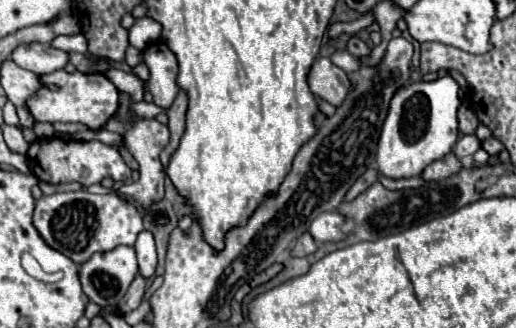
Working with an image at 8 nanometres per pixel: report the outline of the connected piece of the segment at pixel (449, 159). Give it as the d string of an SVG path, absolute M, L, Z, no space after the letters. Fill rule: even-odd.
M448 153L446 157L442 157L442 159L430 163L430 165L422 171L420 177L422 177L424 181L440 181L440 179L446 179L446 177L454 175L460 167L462 167L460 161L458 161L452 153Z

